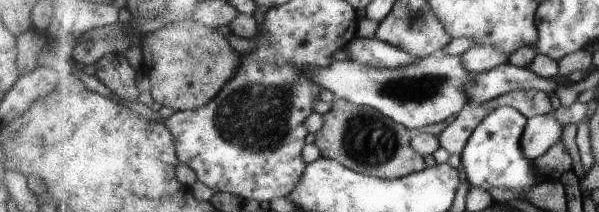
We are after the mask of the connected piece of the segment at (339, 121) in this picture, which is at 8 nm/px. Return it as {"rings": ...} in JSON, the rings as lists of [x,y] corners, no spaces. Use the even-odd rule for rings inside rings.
{"rings":[[[334,97],[331,105],[332,109],[323,114],[323,129],[315,133],[315,143],[324,157],[335,159],[362,175],[389,180],[401,179],[427,169],[424,156],[412,147],[412,140],[418,135],[417,130],[396,123],[377,109],[357,106],[347,99]]]}

